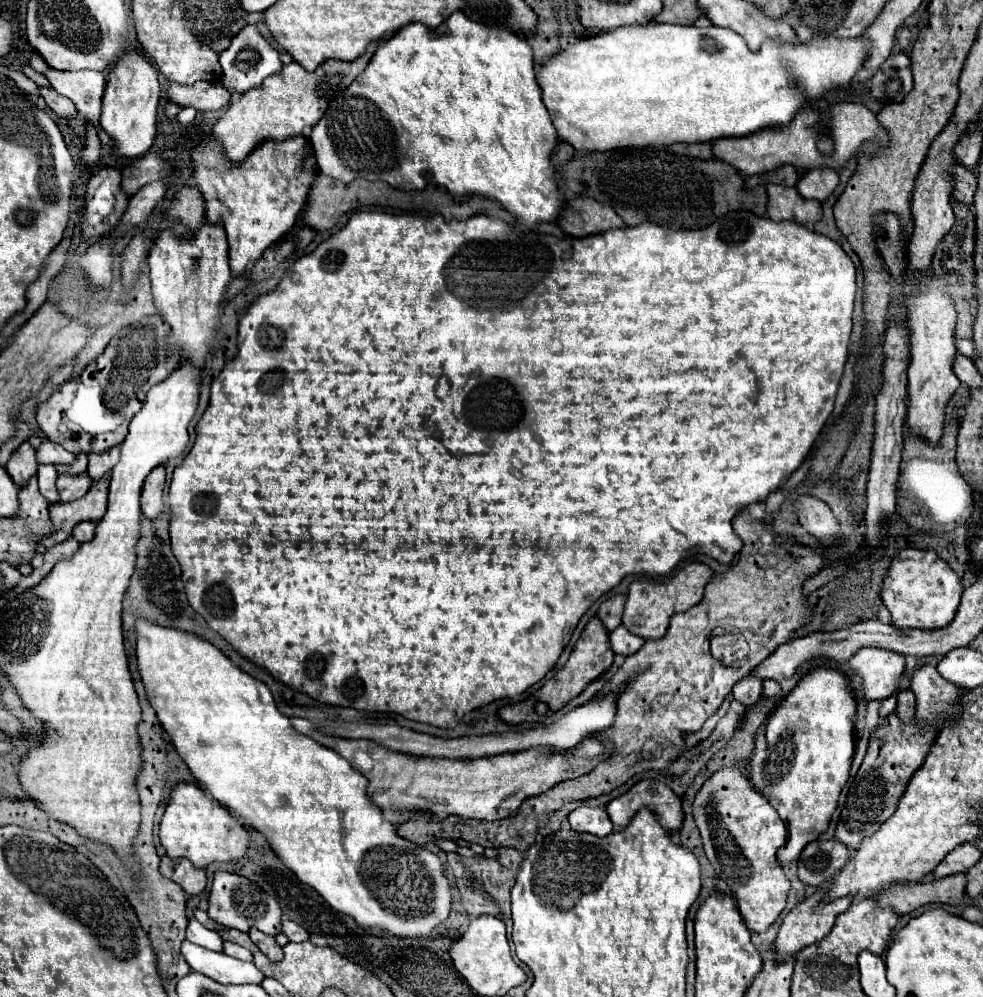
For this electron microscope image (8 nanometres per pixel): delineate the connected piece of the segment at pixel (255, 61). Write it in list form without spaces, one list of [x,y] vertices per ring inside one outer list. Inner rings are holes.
[[[246,26],[242,28],[242,32],[238,32],[238,36],[234,36],[230,48],[226,52],[222,52],[222,86],[228,92],[248,92],[252,88],[260,88],[264,78],[280,74],[282,70],[282,60],[278,50],[258,32],[256,26]]]

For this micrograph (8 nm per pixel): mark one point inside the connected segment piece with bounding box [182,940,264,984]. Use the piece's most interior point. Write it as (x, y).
(216, 965)

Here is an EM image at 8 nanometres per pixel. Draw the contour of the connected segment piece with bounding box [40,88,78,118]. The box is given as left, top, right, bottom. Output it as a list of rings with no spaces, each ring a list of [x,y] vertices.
[[[40,88],[40,94],[42,98],[46,100],[48,108],[52,108],[58,116],[62,118],[74,118],[78,112],[76,112],[76,106],[70,102],[70,98],[66,96],[60,96],[58,92],[54,92],[52,88]]]

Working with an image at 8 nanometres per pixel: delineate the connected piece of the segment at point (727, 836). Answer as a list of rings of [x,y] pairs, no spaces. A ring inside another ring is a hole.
[[[728,764],[714,772],[696,794],[692,816],[700,830],[704,852],[716,874],[732,890],[746,926],[754,932],[764,932],[784,910],[790,890],[790,882],[776,862],[776,852],[786,844],[788,830],[768,798],[752,786],[742,770],[736,764]]]

